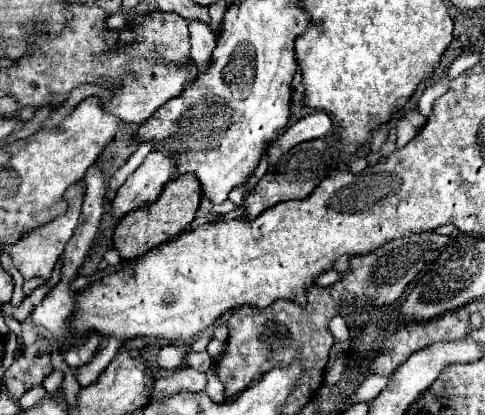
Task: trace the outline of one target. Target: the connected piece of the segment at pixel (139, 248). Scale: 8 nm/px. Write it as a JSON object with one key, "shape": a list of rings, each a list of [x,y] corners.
{"shape":[[[183,174],[167,182],[155,202],[145,204],[143,208],[133,210],[119,220],[115,234],[113,234],[113,242],[121,254],[121,260],[135,260],[143,256],[145,252],[153,250],[155,246],[181,234],[193,222],[199,204],[201,204],[201,184],[195,178],[195,174]]]}

